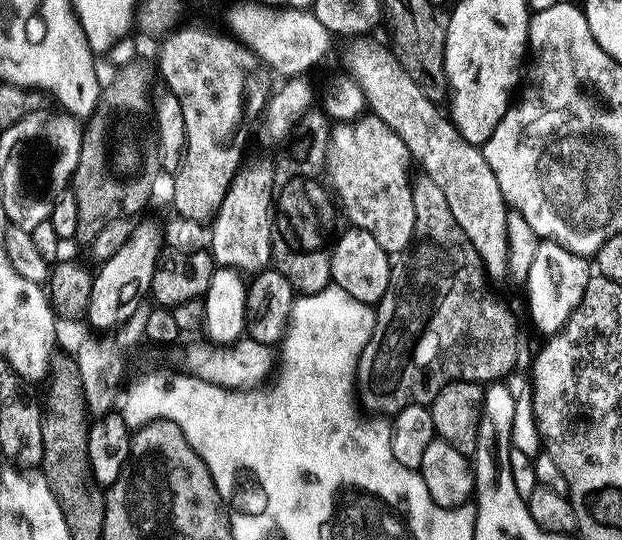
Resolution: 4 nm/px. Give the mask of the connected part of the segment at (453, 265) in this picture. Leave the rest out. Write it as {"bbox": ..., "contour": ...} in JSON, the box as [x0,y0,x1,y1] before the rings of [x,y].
{"bbox":[356,175,518,415],"contour":[[[425,175],[417,176],[413,182],[413,186],[413,203],[416,207],[414,235],[420,241],[422,237],[422,250],[419,251],[418,257],[414,254],[414,251],[403,252],[391,264],[390,282],[384,291],[381,301],[376,306],[374,330],[358,360],[358,375],[356,378],[357,396],[365,406],[367,404],[372,408],[369,410],[372,410],[378,415],[393,415],[399,413],[404,407],[412,407],[413,405],[429,406],[430,402],[436,399],[436,395],[440,395],[440,391],[444,386],[453,381],[476,381],[479,383],[501,382],[503,379],[506,379],[502,377],[508,376],[513,371],[514,364],[518,361],[518,321],[514,318],[513,311],[490,290],[489,283],[491,284],[491,282],[488,280],[488,274],[485,265],[482,263],[482,257],[476,251],[476,247],[472,247],[468,235],[464,235],[460,223],[456,223],[456,218],[452,216],[452,211],[448,207],[448,199],[444,199],[444,191],[440,191],[440,187],[436,187],[436,183],[432,183],[432,179]]]}

